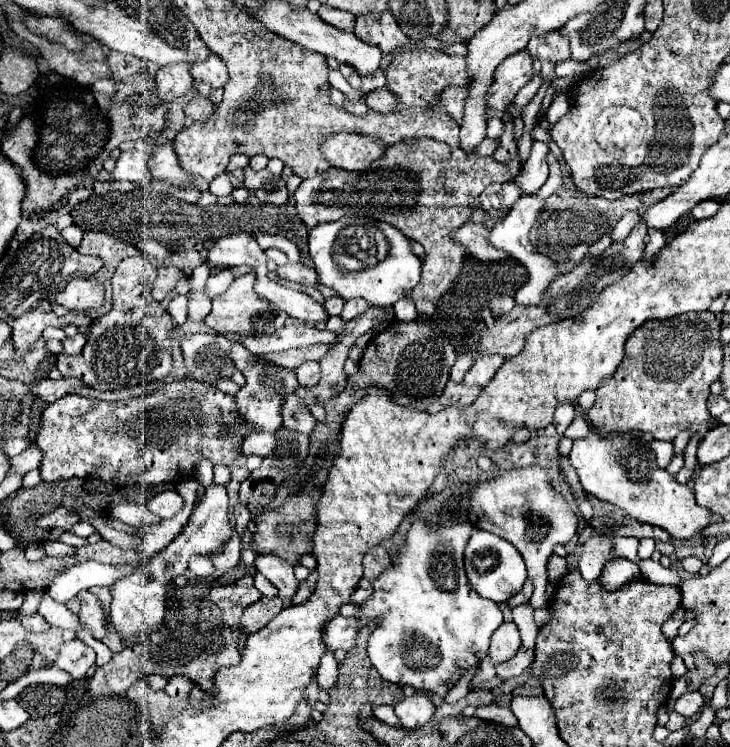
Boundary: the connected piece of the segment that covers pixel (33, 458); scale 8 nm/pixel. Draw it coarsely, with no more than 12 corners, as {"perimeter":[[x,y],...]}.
{"perimeter":[[35,444],[11,458],[9,472],[23,476],[39,468],[41,448]]}

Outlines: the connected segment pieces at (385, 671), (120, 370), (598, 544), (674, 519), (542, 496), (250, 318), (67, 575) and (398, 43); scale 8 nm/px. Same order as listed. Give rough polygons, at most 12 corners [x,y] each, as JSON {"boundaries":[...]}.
{"boundaries":[[[417,520],[355,618],[383,680],[445,698],[503,624],[471,524]],[[125,258],[113,308],[63,378],[105,392],[171,374],[179,326],[151,296],[157,268]],[[593,530],[579,572],[597,580],[607,560],[639,560],[637,538]],[[635,434],[573,440],[583,488],[685,540],[711,512]],[[505,470],[471,492],[469,520],[511,542],[547,604],[547,560],[577,532],[547,470]],[[253,274],[213,300],[219,334],[273,334],[287,314],[257,296]],[[79,562],[59,572],[46,593],[65,602],[93,586],[113,586],[133,566]],[[389,10],[359,16],[355,34],[391,54],[409,42]]]}

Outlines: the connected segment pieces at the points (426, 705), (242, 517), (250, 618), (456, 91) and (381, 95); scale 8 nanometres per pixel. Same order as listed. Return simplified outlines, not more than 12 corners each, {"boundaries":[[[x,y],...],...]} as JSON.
{"boundaries":[[[425,694],[395,706],[403,728],[423,728],[435,706]],[[237,504],[235,514],[235,532],[241,534],[247,530],[251,520],[249,510]],[[261,596],[245,608],[241,632],[259,632],[281,610],[281,598]],[[467,86],[445,88],[437,104],[461,126]],[[387,88],[369,92],[369,110],[389,114],[399,108],[399,100]]]}

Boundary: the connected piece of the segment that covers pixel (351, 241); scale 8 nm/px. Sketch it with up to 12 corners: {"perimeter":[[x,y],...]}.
{"perimeter":[[371,218],[309,232],[319,282],[395,304],[419,284],[411,238]]}

